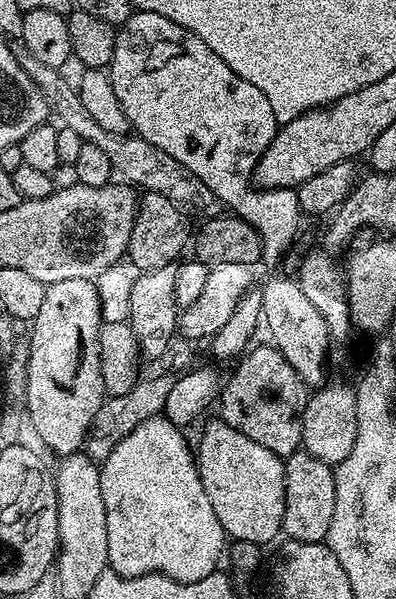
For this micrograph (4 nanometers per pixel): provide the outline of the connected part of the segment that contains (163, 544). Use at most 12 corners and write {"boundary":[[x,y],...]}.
{"boundary":[[163,414],[100,467],[123,578],[217,574],[226,536]]}

